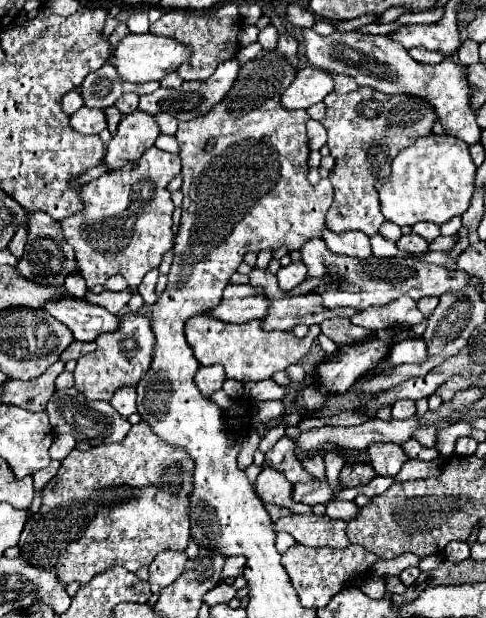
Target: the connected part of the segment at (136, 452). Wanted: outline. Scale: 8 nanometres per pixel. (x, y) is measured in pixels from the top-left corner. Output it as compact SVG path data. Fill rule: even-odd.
M147 422L131 426L129 434L115 444L103 444L89 452L73 450L63 462L59 472L41 492L41 508L33 514L21 534L19 548L23 560L55 568L63 584L89 582L101 570L111 566L123 566L129 572L137 572L149 566L153 558L163 550L187 548L189 530L189 502L193 492L195 462L183 448L175 448L163 442Z

